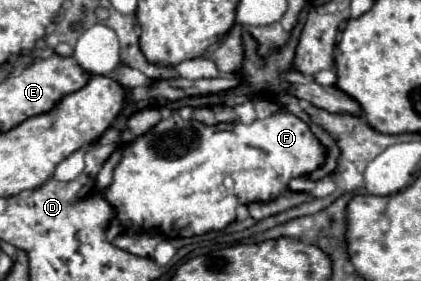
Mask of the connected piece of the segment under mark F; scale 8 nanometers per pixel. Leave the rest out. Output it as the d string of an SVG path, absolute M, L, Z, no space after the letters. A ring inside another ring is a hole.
M278 111L272 113L270 117L262 119L262 121L254 121L252 125L244 125L244 123L220 123L214 127L206 127L200 121L182 121L178 115L170 115L166 119L162 119L156 127L152 127L152 131L148 131L146 135L136 137L132 143L128 143L122 151L122 161L118 163L116 171L114 171L114 181L112 185L104 191L104 197L116 207L116 217L122 225L126 227L140 227L140 229L150 229L150 231L162 231L170 237L192 237L192 235L202 235L208 231L218 231L224 229L230 221L236 219L236 207L238 205L246 205L252 201L270 201L274 197L278 197L280 193L284 193L288 189L288 181L294 177L302 177L308 175L310 171L322 167L324 163L324 149L320 145L320 141L310 133L308 125L304 121L300 121L298 117L286 113L286 111Z

